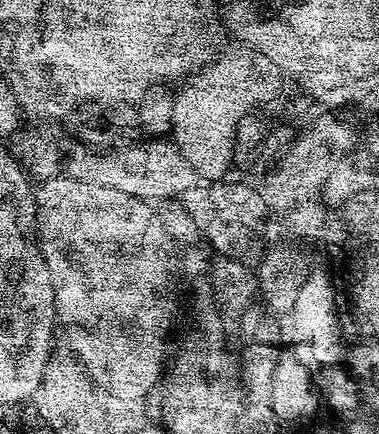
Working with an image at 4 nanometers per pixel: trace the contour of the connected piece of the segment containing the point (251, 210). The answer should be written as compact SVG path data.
M207 181L196 188L188 188L180 199L184 208L192 216L196 228L200 228L205 245L209 249L229 258L245 259L254 249L259 249L262 238L262 225L266 222L268 207L262 198L261 189L253 190L242 182Z

